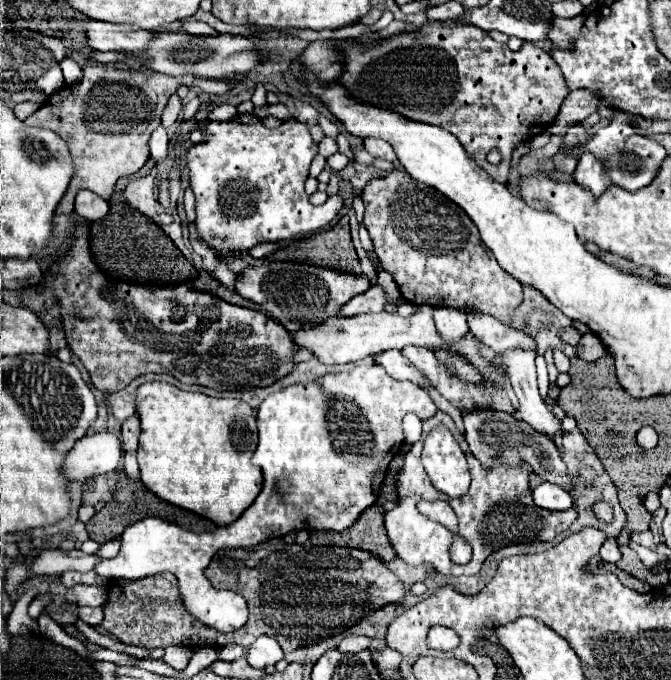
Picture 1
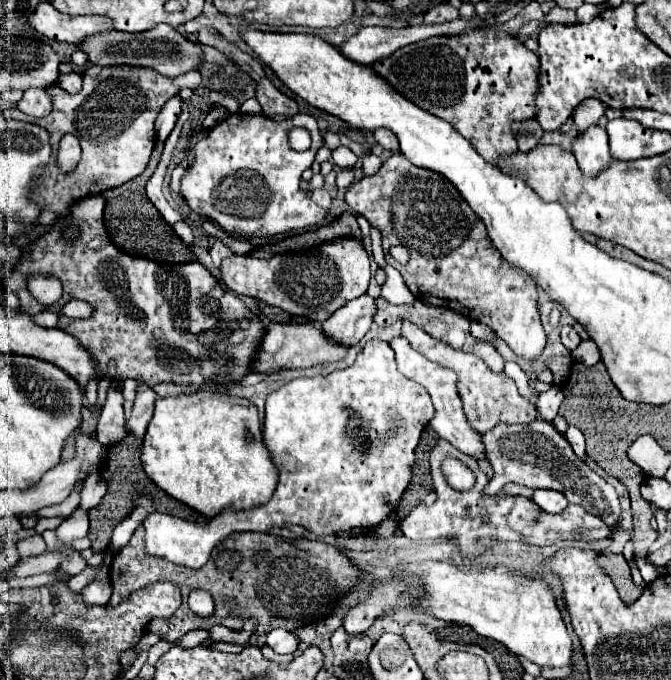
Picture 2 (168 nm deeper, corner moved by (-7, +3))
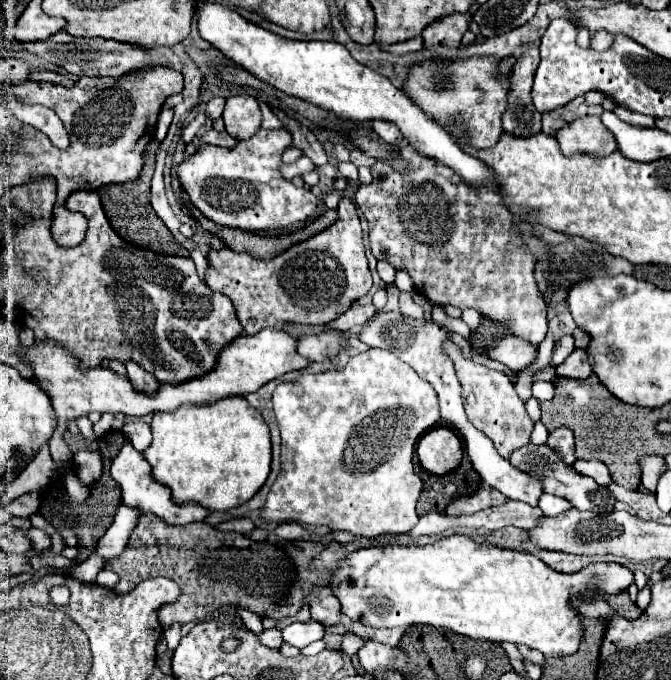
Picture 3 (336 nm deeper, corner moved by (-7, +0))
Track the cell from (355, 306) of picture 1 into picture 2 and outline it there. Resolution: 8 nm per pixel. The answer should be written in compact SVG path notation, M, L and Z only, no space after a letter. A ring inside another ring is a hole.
M361 295L349 301L343 309L337 309L327 321L321 323L321 333L337 345L357 345L369 331L375 313L375 299Z

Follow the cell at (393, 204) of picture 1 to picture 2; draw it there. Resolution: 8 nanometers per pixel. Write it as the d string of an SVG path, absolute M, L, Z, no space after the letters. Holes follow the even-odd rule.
M393 153L373 177L363 177L361 181L353 183L345 193L345 201L351 211L363 215L373 227L379 229L385 253L391 245L403 245L409 249L411 259L407 265L399 265L389 253L385 257L389 265L401 271L407 287L419 301L461 311L461 315L469 317L471 321L481 321L489 325L497 333L497 337L503 339L513 349L513 353L523 359L541 357L547 335L543 331L537 311L535 281L501 257L501 253L493 247L483 221L467 205L467 201L459 195L451 181L435 171L411 165L411 161L407 161L407 157L403 157L401 153Z

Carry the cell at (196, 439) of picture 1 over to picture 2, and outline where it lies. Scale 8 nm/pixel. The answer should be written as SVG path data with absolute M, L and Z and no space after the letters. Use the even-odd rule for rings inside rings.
M199 391L189 397L181 395L157 399L155 415L143 437L141 465L149 479L159 485L159 489L207 517L217 515L223 507L249 509L263 505L267 499L271 499L277 487L277 469L263 443L257 407L247 399L227 393Z

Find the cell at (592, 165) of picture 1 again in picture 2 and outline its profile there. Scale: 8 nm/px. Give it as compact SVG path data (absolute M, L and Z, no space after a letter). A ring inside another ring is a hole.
M601 125L587 127L583 133L579 133L575 137L571 153L575 155L579 167L585 175L601 173L611 161L607 131Z

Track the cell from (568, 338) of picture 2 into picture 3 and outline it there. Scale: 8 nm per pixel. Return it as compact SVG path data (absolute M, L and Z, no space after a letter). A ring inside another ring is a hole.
M563 336L557 344L555 344L555 354L553 354L553 364L559 366L567 360L567 356L575 350L575 344L573 344L573 336Z

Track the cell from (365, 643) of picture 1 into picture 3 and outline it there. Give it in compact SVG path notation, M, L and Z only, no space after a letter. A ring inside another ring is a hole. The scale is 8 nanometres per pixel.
M455 534L429 546L385 544L361 548L341 560L333 578L333 592L341 602L343 614L365 626L395 628L429 624L475 640L525 644L539 650L547 658L559 658L577 652L583 634L579 614L569 608L569 594L573 598L577 592L575 588L583 588L583 594L615 594L627 590L631 582L633 572L619 564L591 564L581 572L561 574L531 554L503 550L491 544L477 544L469 536Z

